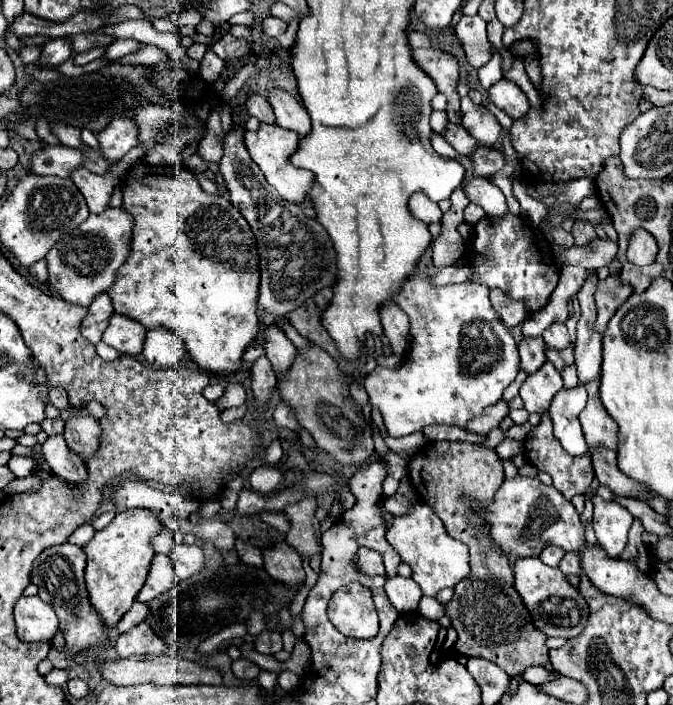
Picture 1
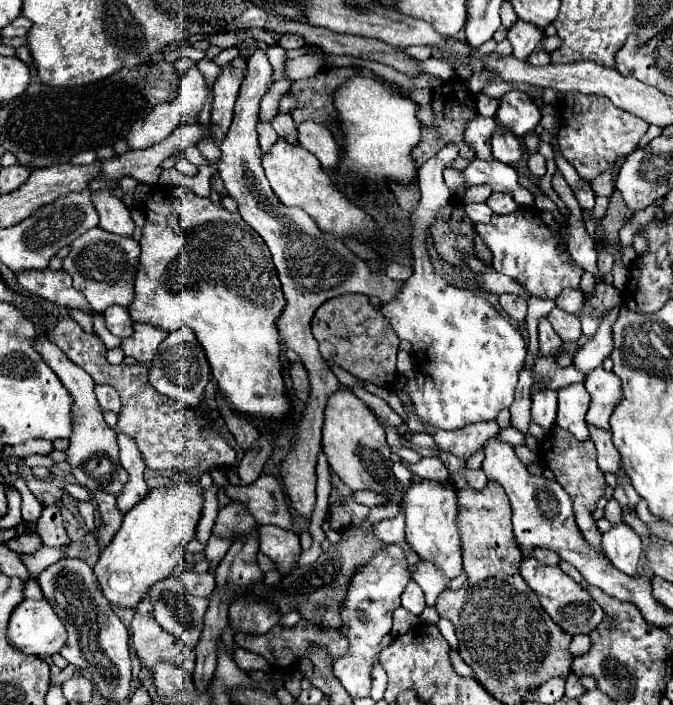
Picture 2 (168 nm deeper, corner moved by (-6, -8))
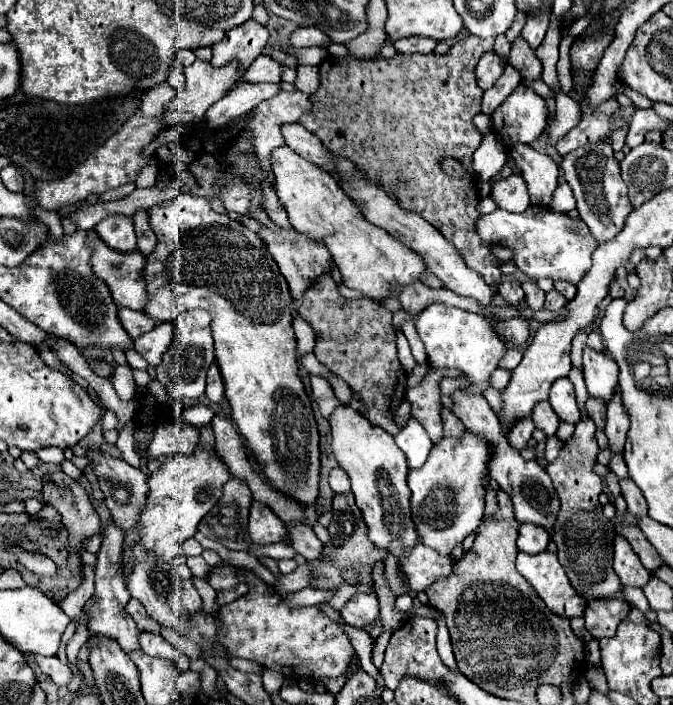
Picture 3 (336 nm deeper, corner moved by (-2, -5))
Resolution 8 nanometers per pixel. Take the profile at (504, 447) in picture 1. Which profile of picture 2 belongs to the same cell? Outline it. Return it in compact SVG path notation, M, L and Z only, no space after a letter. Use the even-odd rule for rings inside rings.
M537 391L531 405L531 421L551 429L557 417L557 391Z

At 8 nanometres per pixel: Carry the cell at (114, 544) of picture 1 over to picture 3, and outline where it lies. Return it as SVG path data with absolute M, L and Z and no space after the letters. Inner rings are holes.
M195 448L191 456L175 454L161 466L157 474L151 474L147 478L149 492L147 492L147 502L139 516L139 524L125 534L125 542L123 542L121 570L123 570L125 582L133 568L133 546L139 544L157 560L169 564L173 558L181 554L183 542L195 536L197 524L221 498L221 488L229 478L231 474L227 466L217 456L213 456L211 452L203 448Z

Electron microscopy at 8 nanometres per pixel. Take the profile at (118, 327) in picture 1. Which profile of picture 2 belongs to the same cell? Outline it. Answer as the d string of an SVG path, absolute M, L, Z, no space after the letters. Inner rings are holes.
M135 323L135 333L131 337L123 339L121 349L125 351L127 357L137 359L139 363L151 363L159 343L165 337L167 337L167 333L161 331L159 327L145 325L145 323Z

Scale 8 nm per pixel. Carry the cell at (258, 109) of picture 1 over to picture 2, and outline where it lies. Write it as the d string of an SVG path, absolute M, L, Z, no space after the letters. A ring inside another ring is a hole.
M277 115L271 125L273 125L273 129L277 131L277 135L279 135L281 139L285 139L287 143L293 143L293 145L299 143L299 141L297 141L295 121L291 119L291 115Z

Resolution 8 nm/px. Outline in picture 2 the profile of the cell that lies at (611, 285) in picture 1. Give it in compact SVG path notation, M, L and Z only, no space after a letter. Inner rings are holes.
M619 307L611 309L611 313L607 313L605 319L601 319L595 337L591 337L581 349L577 349L577 353L573 357L573 367L577 367L583 375L589 375L589 371L599 367L603 363L603 359L611 355L611 351L613 351L611 325L617 319L617 313L619 313Z

